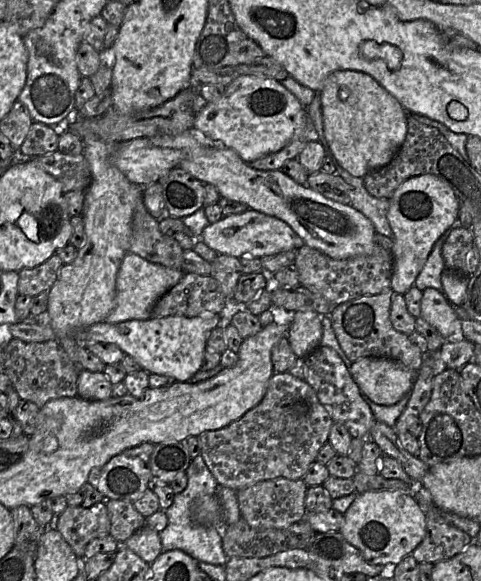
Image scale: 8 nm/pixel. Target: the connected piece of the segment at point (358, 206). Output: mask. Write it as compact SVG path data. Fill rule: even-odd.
M339 165L335 174L341 176L350 186L349 205L367 217L377 233L393 239L393 232L387 219L390 199L372 196L366 190L362 177L352 176Z

